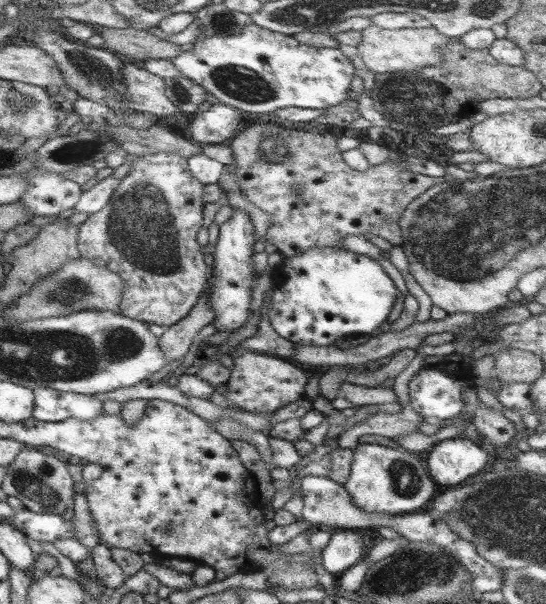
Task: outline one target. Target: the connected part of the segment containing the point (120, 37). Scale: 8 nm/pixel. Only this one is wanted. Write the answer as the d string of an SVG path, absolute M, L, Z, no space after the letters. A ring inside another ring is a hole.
M94 24L92 26L93 34L102 37L102 48L112 51L127 62L171 60L181 52L176 44L164 41L146 30L137 30L130 26L124 29L114 29Z

